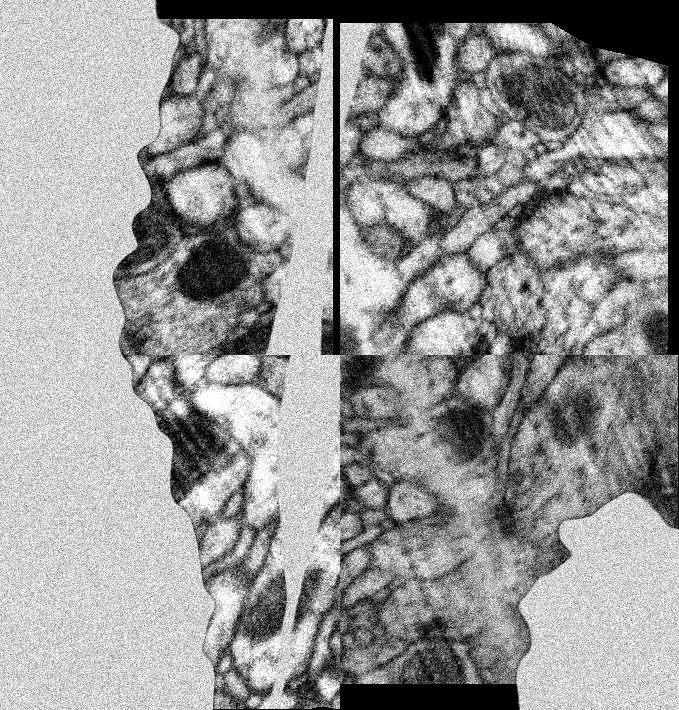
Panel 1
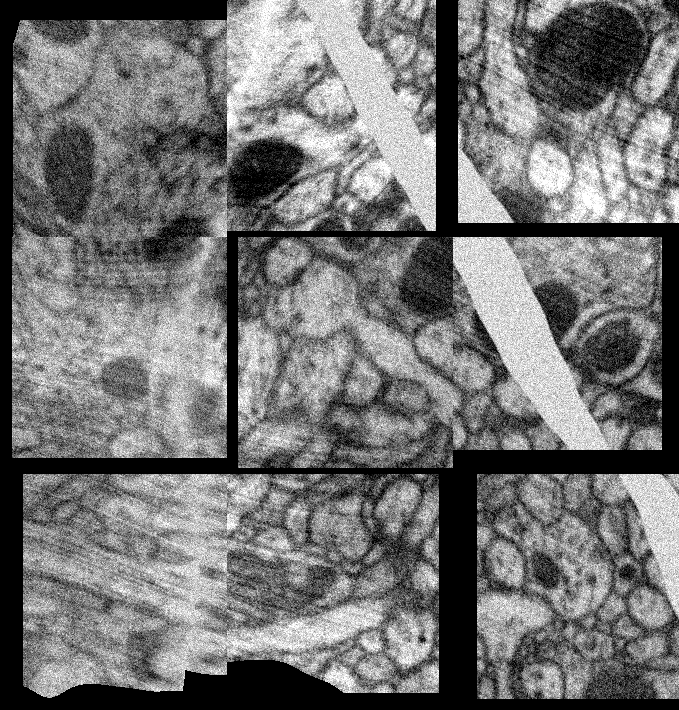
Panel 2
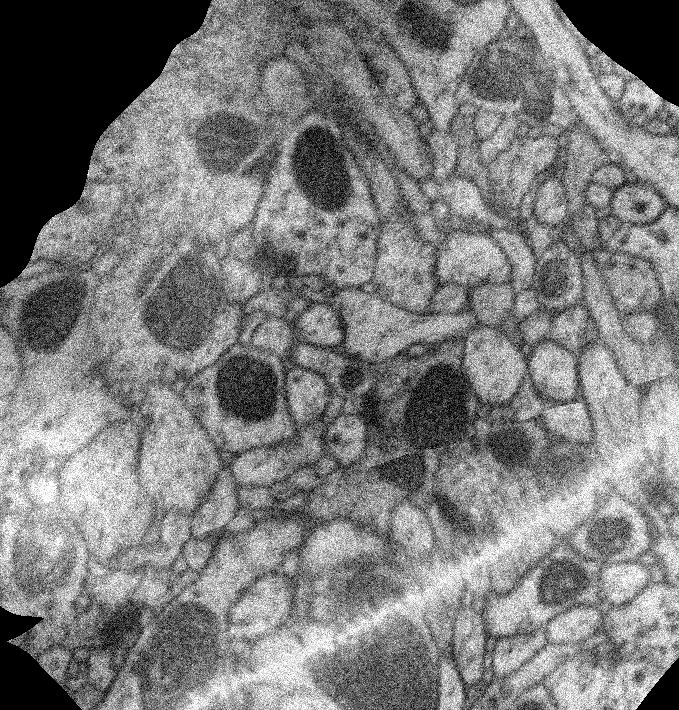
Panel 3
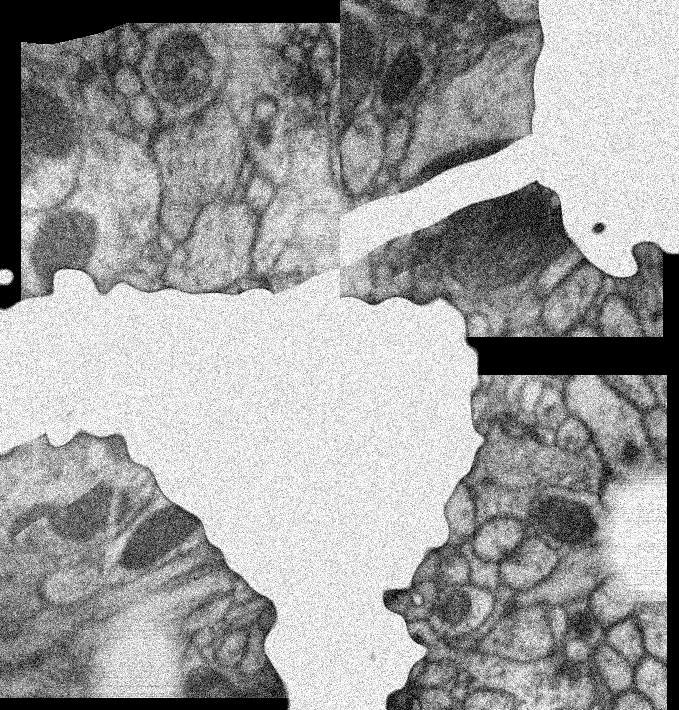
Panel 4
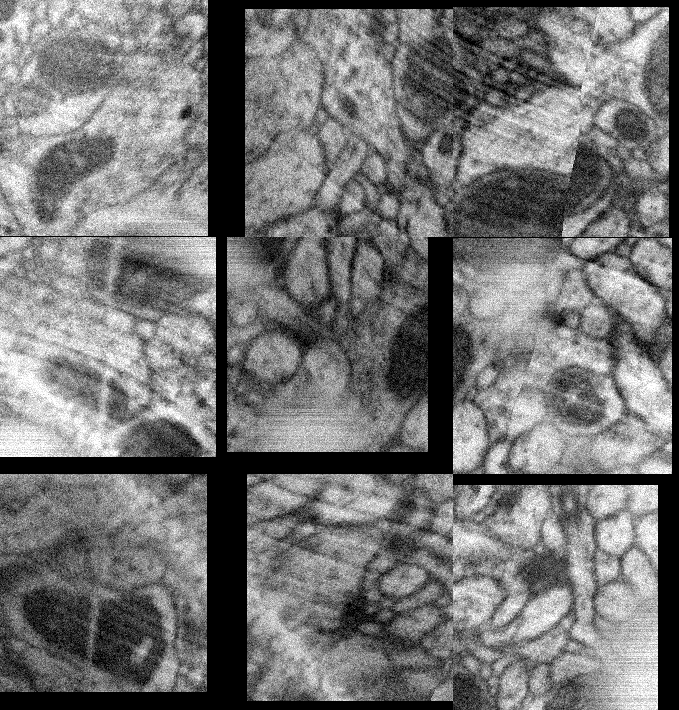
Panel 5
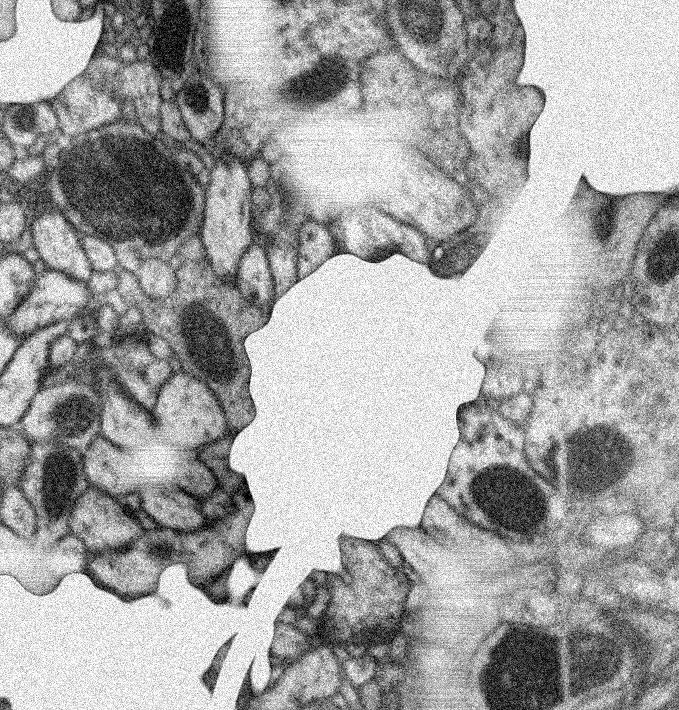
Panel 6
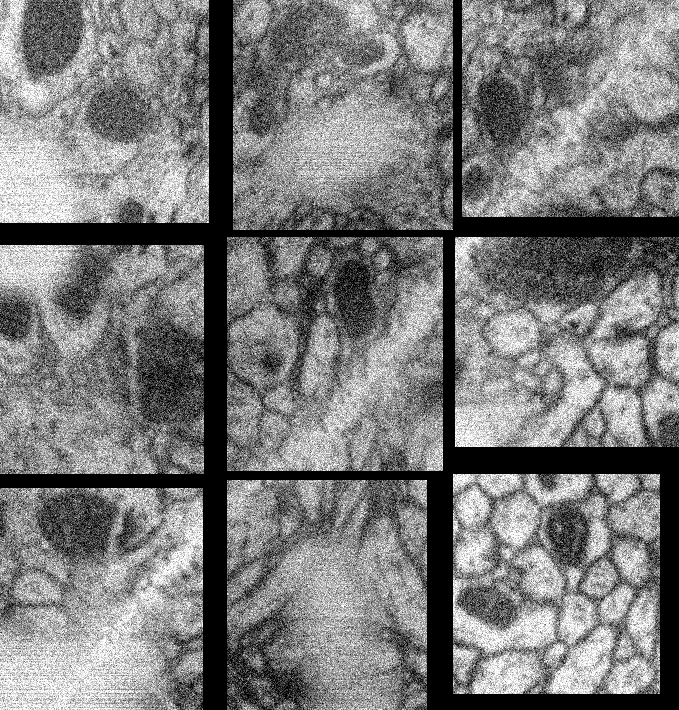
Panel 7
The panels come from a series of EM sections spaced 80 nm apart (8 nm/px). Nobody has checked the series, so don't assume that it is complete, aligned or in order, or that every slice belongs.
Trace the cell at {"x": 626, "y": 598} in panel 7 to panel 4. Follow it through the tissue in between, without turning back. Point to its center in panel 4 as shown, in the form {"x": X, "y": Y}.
{"x": 626, "y": 636}

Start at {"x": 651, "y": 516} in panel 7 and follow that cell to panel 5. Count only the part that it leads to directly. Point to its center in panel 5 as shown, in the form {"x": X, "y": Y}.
{"x": 626, "y": 443}

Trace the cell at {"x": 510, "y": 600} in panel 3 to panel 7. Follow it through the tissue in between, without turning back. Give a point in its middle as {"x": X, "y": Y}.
{"x": 626, "y": 361}

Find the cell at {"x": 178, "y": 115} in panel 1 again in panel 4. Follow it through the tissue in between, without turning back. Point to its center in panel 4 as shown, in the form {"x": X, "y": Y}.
{"x": 617, "y": 598}

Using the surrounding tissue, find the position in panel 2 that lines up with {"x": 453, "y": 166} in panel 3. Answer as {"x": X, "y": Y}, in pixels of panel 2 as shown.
{"x": 262, "y": 495}

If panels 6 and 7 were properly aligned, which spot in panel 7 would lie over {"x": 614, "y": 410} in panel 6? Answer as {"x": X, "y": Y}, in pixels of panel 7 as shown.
{"x": 68, "y": 466}

